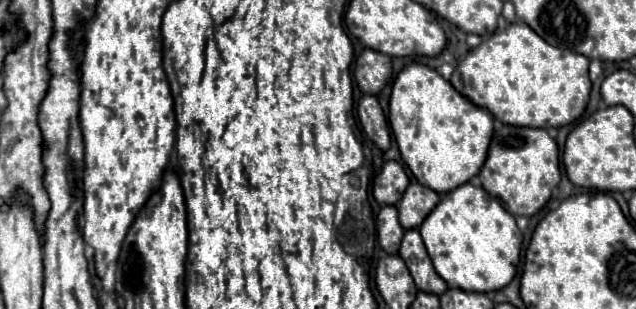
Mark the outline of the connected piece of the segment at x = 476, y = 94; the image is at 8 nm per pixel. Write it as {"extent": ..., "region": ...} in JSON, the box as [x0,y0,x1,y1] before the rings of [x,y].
{"extent":[451,21,591,127],"region":[[[515,21],[479,47],[455,67],[451,85],[471,99],[477,107],[487,109],[501,123],[517,127],[561,127],[580,120],[591,91],[589,59],[581,53],[557,49],[543,41],[527,23]]]}

